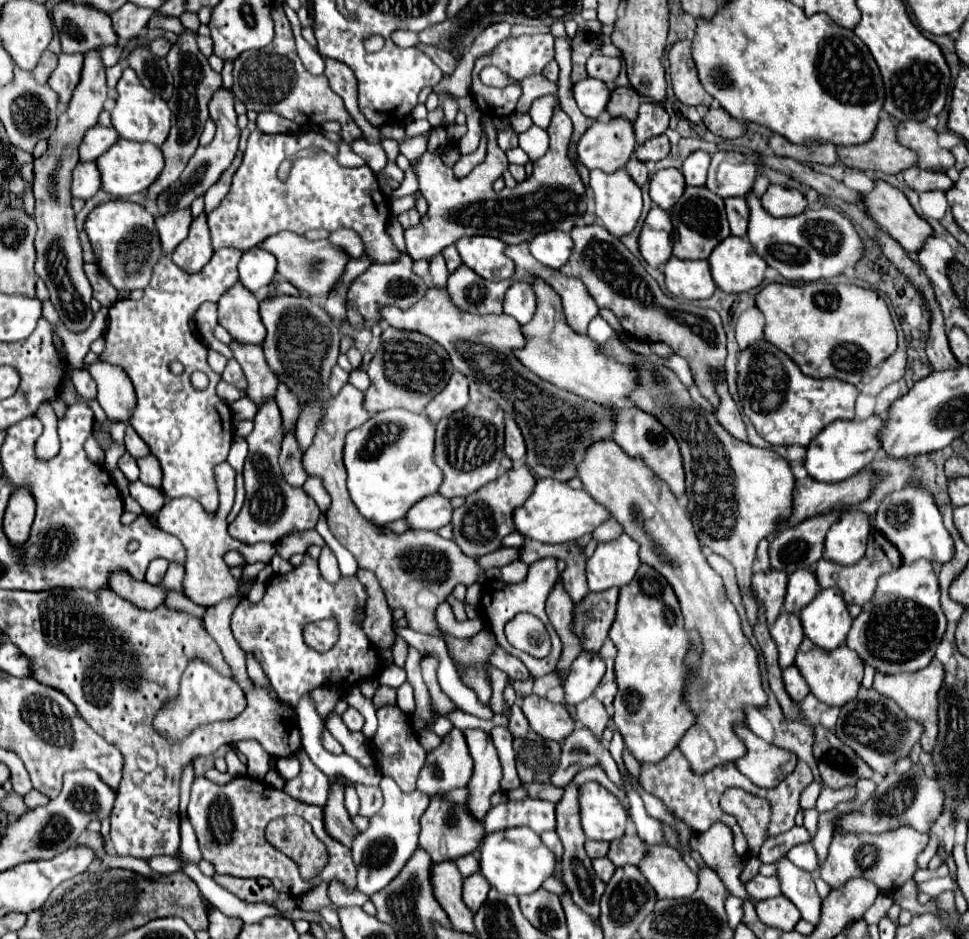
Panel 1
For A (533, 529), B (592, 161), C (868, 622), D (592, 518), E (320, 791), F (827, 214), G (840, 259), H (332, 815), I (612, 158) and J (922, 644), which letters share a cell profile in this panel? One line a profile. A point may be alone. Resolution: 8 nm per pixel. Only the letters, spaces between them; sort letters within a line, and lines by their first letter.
A D
B I
C J
E
F G
H

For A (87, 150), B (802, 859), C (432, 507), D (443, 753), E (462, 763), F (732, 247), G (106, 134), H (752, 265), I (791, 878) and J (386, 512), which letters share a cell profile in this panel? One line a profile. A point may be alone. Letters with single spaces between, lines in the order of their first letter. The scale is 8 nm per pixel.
A G
B
C
D E
F H
I
J

